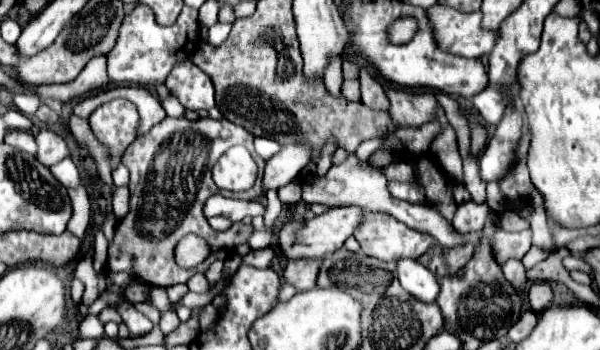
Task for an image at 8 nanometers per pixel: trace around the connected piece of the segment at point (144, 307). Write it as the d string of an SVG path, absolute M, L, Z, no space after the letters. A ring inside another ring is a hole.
M149 302L149 303L137 303L134 305L135 307L138 307L140 309L140 312L146 315L154 326L157 326L160 321L160 313L157 311L157 309Z

